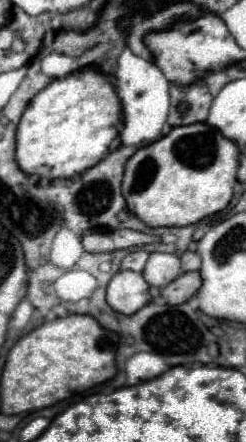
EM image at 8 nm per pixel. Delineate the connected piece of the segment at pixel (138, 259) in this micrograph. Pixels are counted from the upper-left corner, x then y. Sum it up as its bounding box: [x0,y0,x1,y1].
[121,251,149,271]

